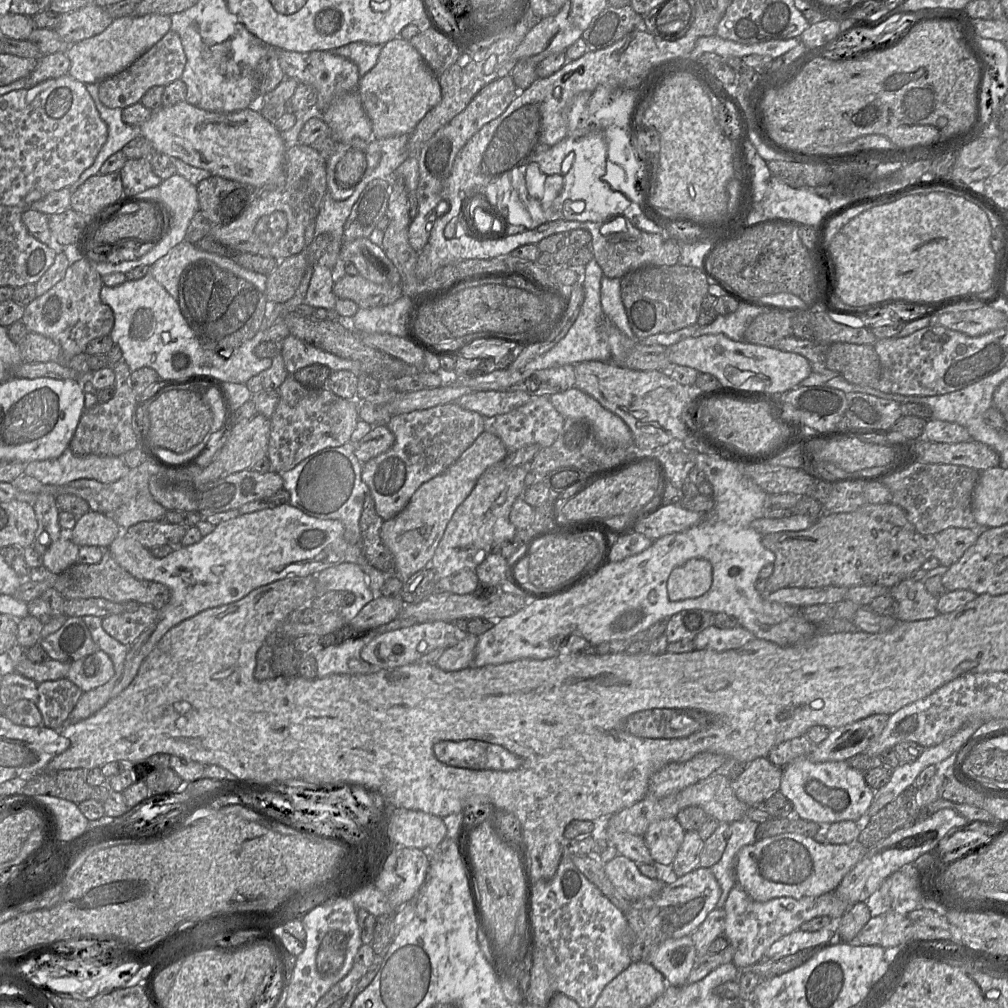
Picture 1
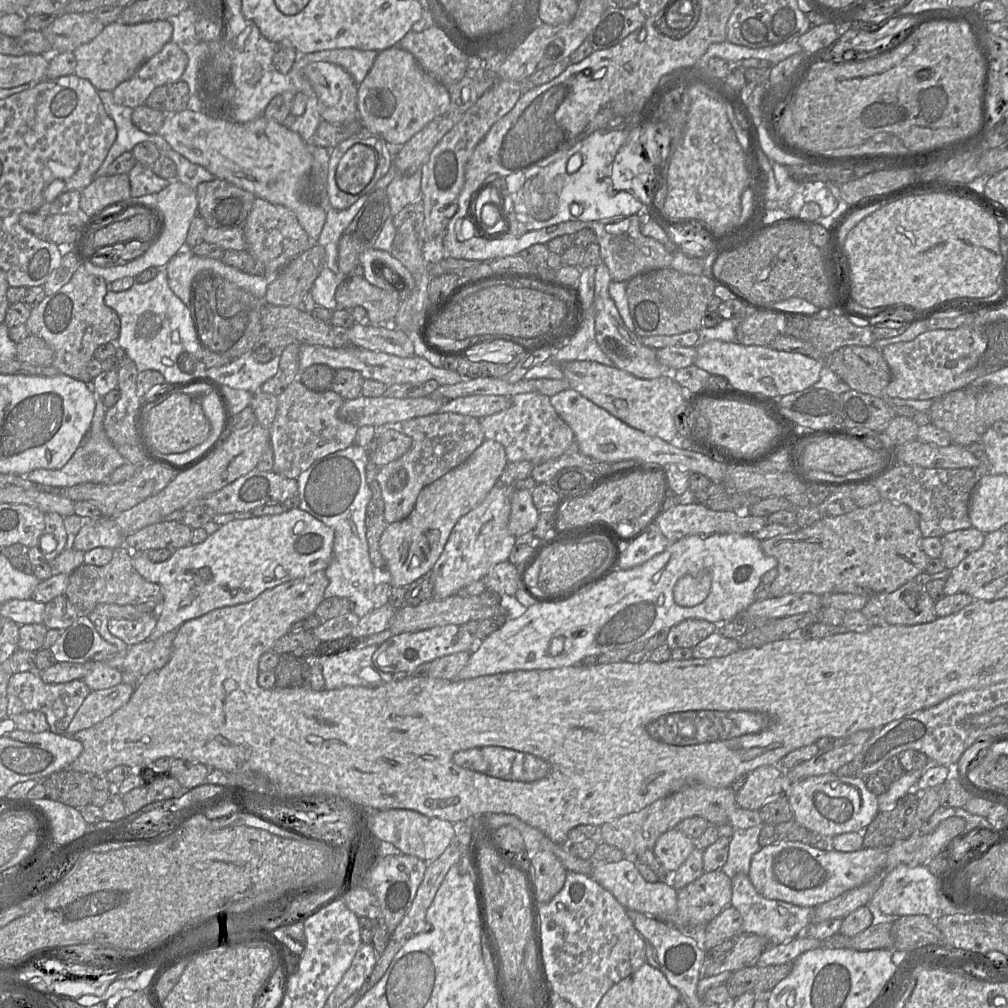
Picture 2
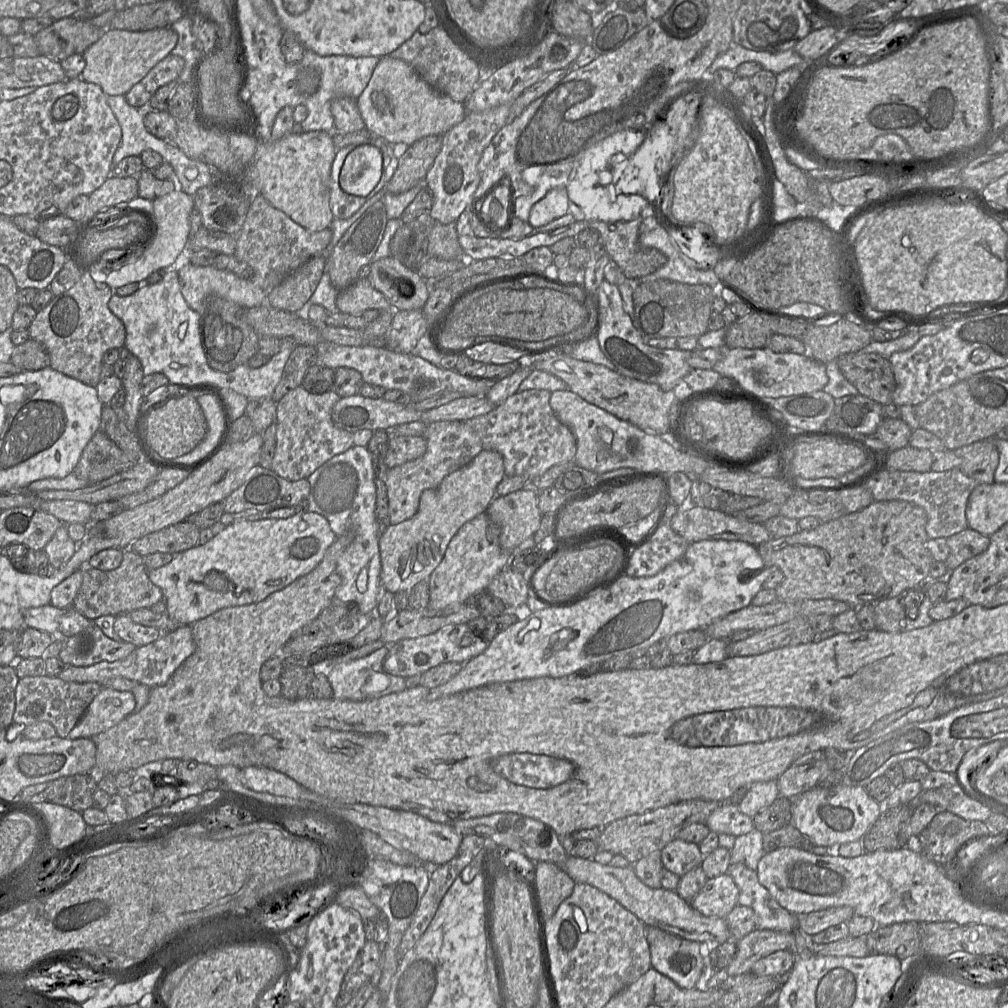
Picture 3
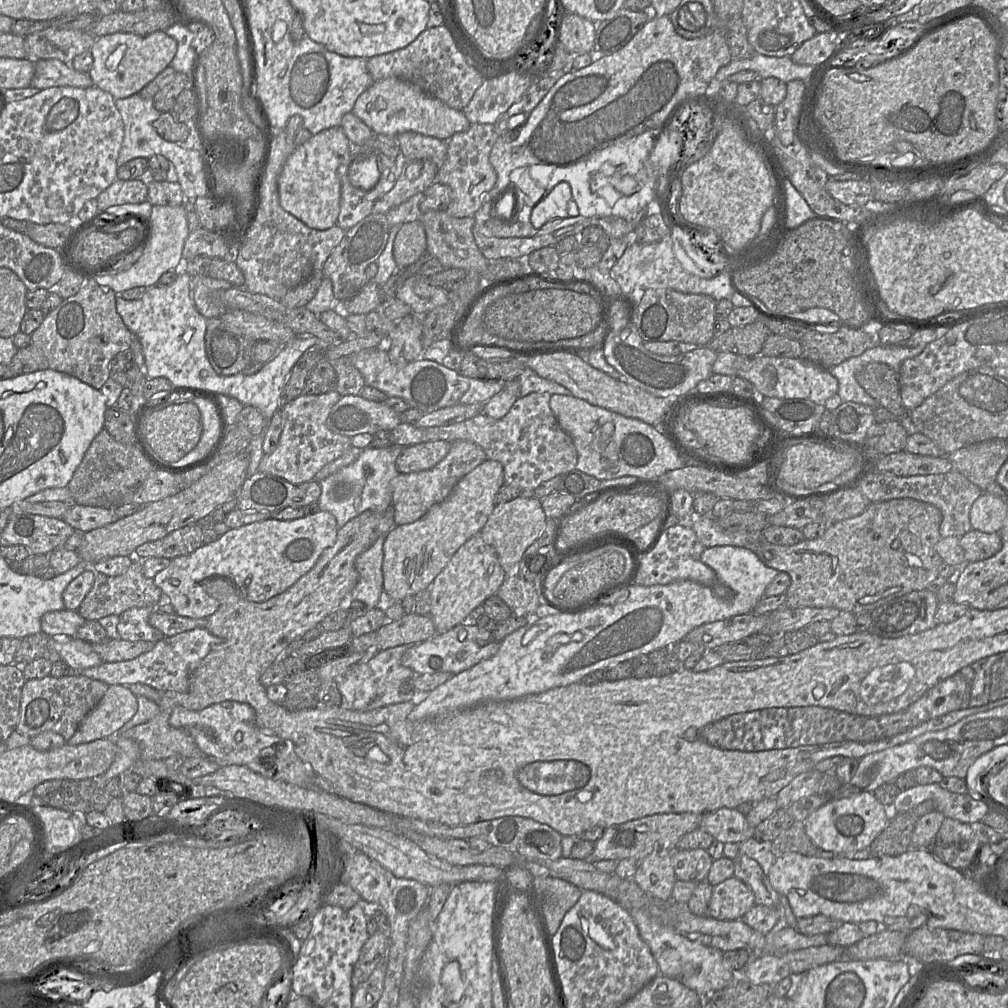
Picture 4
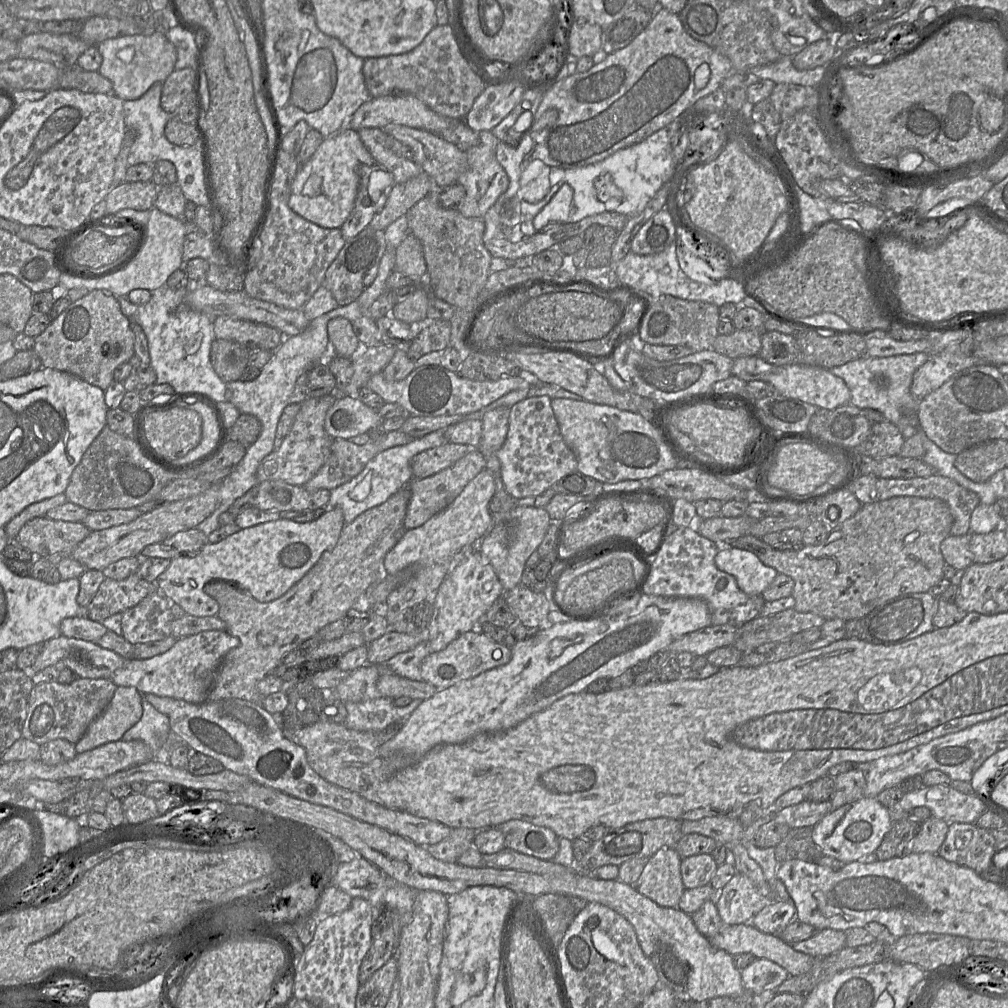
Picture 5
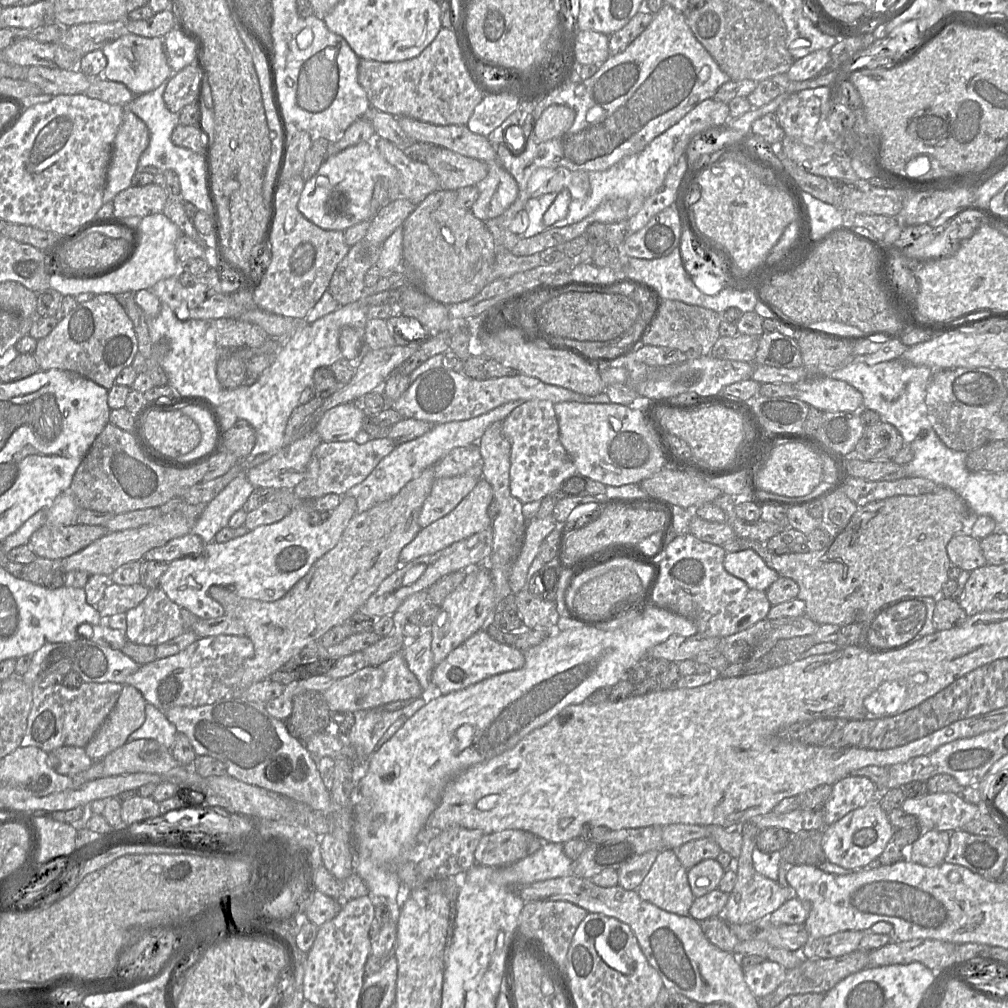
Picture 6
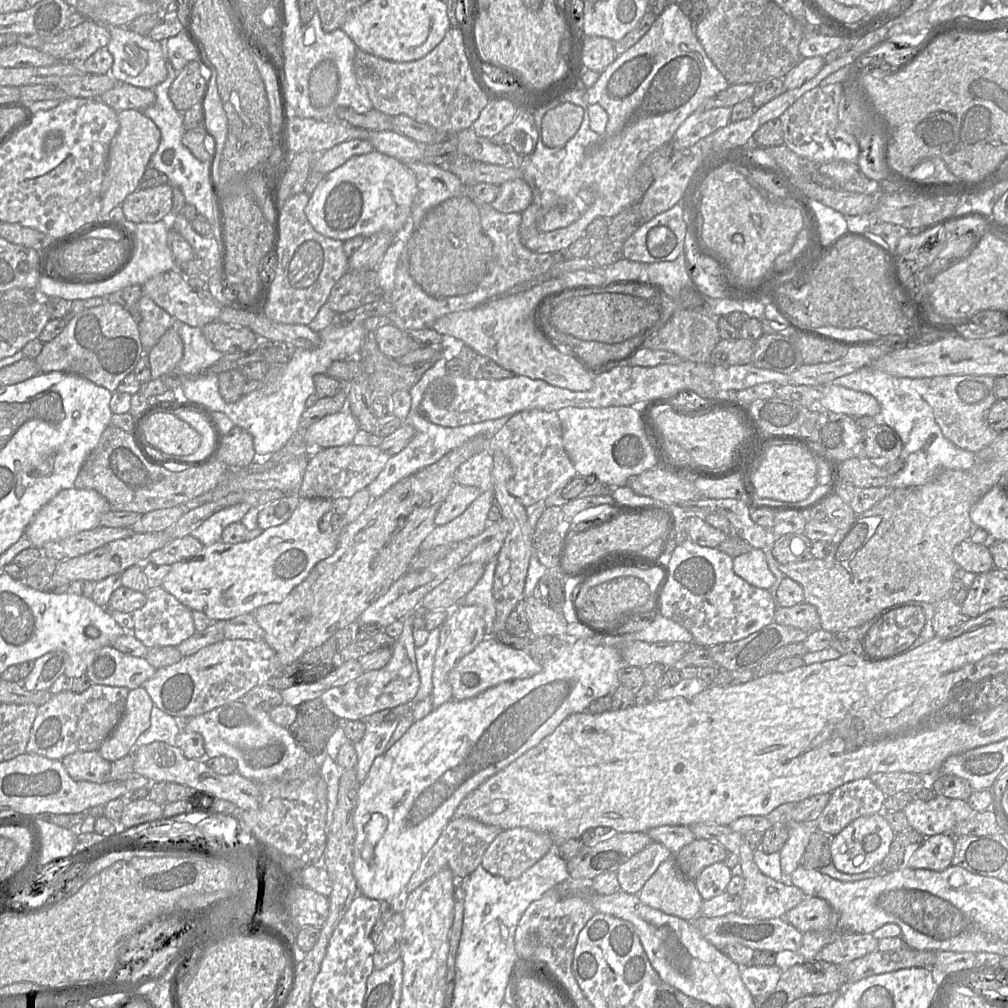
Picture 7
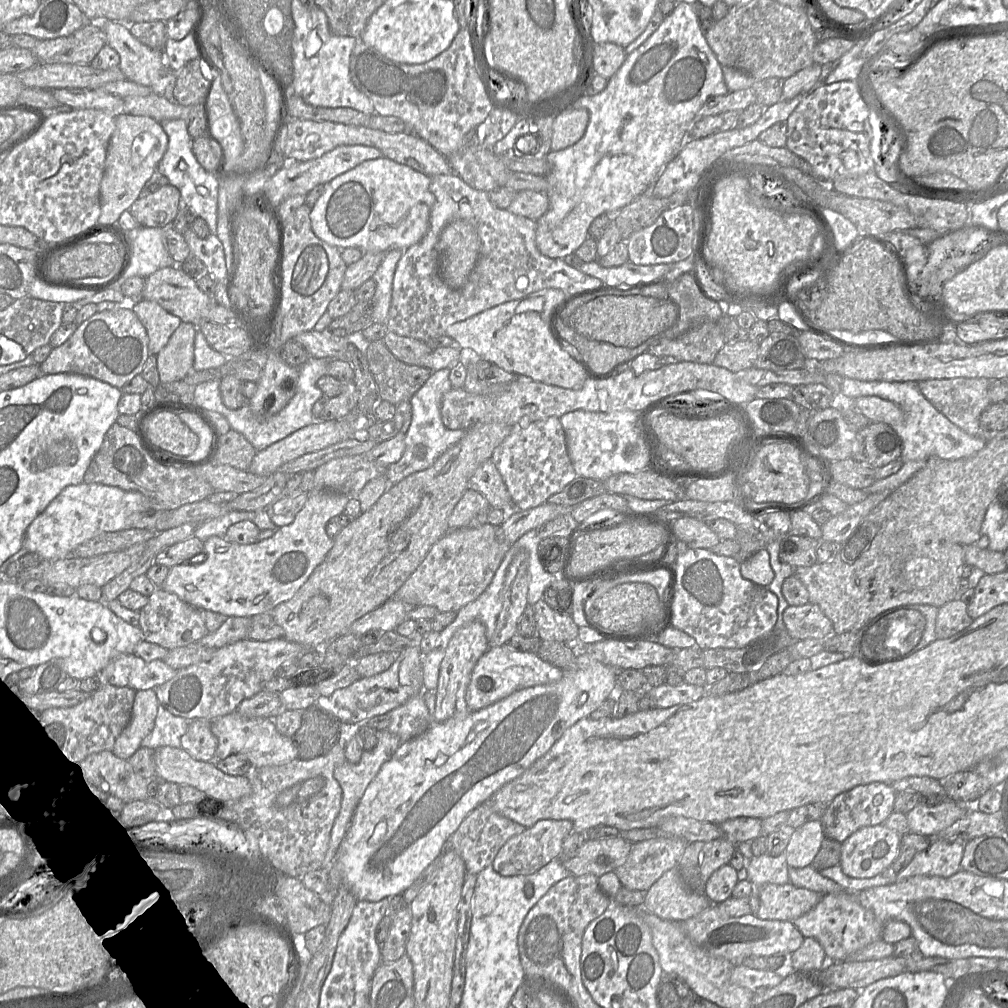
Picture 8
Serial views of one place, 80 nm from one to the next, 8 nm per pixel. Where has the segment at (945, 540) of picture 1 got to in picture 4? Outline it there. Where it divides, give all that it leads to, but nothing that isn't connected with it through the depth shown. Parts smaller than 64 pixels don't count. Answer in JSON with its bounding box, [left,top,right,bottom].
[959,529,1002,562]

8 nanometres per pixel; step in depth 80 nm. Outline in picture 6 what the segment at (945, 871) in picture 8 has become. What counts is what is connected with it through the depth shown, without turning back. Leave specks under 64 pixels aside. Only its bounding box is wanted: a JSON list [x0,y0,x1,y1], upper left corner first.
[904,830,950,867]

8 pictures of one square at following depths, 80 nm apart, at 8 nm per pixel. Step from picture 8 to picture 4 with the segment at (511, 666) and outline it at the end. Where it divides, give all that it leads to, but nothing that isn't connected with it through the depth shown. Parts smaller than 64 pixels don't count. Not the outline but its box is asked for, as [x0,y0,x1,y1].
[401,621,499,675]

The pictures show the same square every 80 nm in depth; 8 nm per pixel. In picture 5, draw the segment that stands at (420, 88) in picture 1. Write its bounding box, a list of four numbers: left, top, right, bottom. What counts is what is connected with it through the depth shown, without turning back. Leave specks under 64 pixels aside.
[349,95,463,134]

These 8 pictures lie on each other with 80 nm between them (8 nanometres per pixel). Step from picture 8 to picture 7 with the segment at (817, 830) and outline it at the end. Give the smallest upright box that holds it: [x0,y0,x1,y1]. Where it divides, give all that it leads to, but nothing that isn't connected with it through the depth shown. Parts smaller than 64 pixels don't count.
[780,823,812,885]

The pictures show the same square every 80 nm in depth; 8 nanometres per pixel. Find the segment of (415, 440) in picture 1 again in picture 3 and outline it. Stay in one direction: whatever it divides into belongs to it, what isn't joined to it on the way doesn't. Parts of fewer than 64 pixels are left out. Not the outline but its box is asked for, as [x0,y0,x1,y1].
[385,421,483,525]

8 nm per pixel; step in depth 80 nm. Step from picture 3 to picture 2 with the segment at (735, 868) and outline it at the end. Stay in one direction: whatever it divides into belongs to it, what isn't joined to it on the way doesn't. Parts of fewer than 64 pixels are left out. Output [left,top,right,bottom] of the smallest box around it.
[730,874,814,946]

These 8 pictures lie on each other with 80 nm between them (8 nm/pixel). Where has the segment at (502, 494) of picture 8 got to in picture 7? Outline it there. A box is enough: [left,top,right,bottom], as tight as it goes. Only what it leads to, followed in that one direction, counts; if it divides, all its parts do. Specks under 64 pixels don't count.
[455,450,493,491]

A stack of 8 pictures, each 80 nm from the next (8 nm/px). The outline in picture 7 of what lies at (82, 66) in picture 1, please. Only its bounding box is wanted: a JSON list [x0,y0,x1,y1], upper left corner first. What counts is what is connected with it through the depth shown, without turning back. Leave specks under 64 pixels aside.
[107,26,168,89]

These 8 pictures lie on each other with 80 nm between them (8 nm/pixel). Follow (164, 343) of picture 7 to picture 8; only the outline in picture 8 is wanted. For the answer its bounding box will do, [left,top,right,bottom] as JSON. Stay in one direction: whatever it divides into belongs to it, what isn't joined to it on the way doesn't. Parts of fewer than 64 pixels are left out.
[156,322,197,384]

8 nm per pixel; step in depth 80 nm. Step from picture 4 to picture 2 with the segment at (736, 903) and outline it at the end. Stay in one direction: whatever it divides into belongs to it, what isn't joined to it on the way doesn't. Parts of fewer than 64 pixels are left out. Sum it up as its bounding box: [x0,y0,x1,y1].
[677,870,732,928]

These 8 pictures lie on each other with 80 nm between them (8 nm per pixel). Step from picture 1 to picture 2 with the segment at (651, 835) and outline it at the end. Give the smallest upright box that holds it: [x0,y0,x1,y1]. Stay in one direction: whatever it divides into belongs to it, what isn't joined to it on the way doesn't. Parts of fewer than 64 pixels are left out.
[653,827,695,872]

